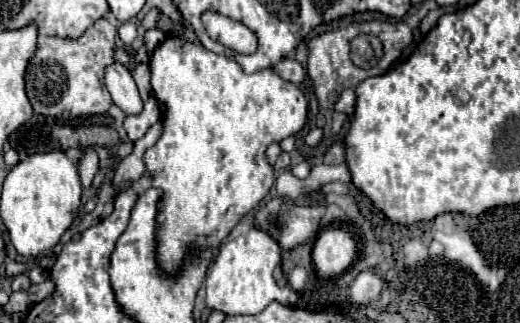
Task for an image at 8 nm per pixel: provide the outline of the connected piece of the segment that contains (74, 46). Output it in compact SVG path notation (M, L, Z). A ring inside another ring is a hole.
M101 18L79 38L39 36L37 52L25 72L27 96L33 110L53 118L77 118L105 114L111 106L111 96L103 84L103 68L111 62L115 52L115 24Z

